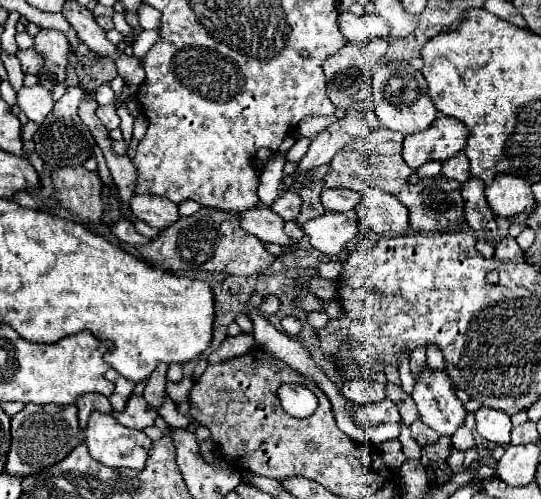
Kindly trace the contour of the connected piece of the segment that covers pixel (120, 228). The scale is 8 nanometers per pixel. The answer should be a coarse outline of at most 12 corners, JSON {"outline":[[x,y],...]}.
{"outline":[[120,217],[110,225],[110,233],[130,245],[150,241],[136,233],[128,219]]}

